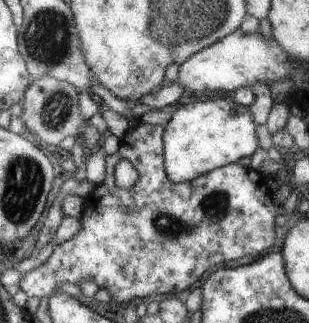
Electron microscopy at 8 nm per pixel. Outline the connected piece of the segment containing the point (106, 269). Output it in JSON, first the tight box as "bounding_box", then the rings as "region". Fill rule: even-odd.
{"bounding_box":[19,121,290,303],"region":[[[140,121],[135,127],[128,128],[122,138],[120,138],[120,149],[116,155],[109,155],[106,158],[105,163],[105,179],[101,184],[97,185],[94,190],[89,193],[85,199],[87,205],[84,210],[83,217],[80,218],[82,222],[82,229],[68,241],[60,243],[58,246],[54,246],[53,254],[49,259],[42,264],[38,269],[22,273],[20,275],[19,287],[28,297],[49,297],[56,293],[56,289],[62,283],[84,283],[84,279],[90,279],[94,281],[100,289],[105,288],[118,303],[128,303],[132,299],[144,299],[152,297],[153,295],[168,295],[168,293],[182,293],[186,292],[186,289],[190,289],[208,269],[212,269],[214,265],[224,265],[224,263],[230,263],[230,261],[238,261],[242,257],[258,257],[262,255],[266,249],[272,247],[272,243],[276,241],[276,231],[274,231],[274,219],[278,215],[290,214],[286,211],[283,206],[276,207],[274,203],[270,205],[270,189],[266,185],[266,179],[264,174],[251,169],[250,167],[241,167],[237,162],[234,164],[228,164],[216,168],[214,171],[210,171],[206,175],[200,175],[199,178],[192,179],[192,181],[180,182],[177,184],[173,181],[166,172],[166,160],[163,158],[163,134],[166,133],[165,127],[158,124],[144,124]],[[120,159],[126,159],[134,165],[134,169],[138,171],[138,183],[130,189],[122,189],[114,183],[114,165],[120,161]]]}

